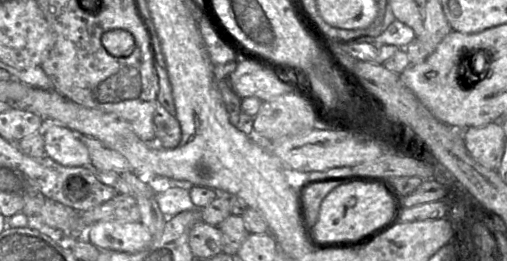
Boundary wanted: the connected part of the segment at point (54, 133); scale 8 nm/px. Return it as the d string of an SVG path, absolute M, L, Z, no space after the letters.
M49 123L43 133L46 156L67 167L90 166L88 149L72 130L63 124Z

